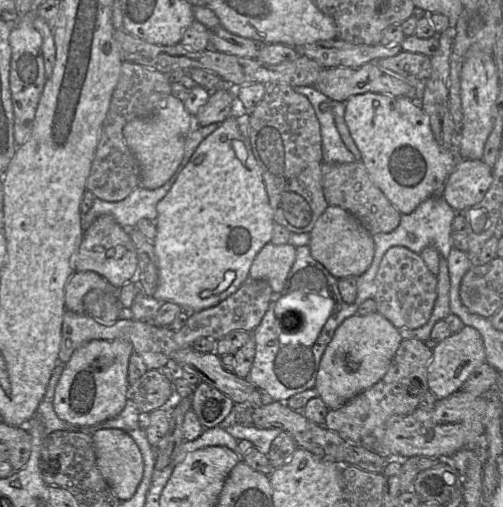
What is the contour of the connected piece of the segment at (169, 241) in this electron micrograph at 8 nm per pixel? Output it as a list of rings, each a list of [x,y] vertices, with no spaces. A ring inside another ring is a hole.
[[[229,116],[214,132],[201,141],[168,193],[157,204],[156,235],[152,243],[157,258],[158,283],[153,298],[162,303],[176,303],[188,313],[216,306],[235,293],[245,280],[250,278],[249,270],[255,256],[267,243],[271,242],[274,223],[273,210],[263,182],[262,170],[252,152],[249,138],[240,133],[236,118]]]

